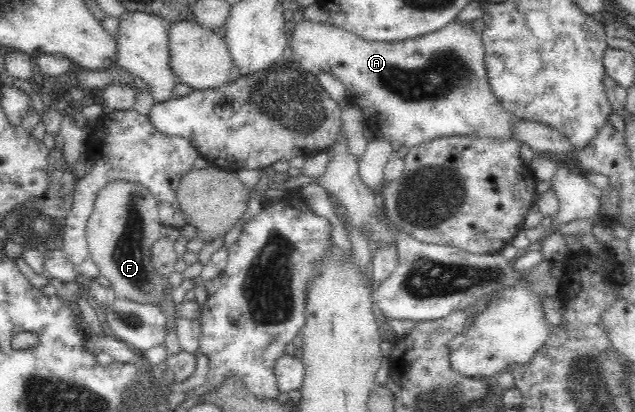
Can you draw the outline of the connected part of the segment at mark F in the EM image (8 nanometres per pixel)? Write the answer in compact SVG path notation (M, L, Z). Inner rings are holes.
M118 180L107 183L106 187L98 192L93 206L86 226L87 245L91 259L99 270L102 284L110 290L110 297L162 307L166 295L164 280L169 279L164 279L164 276L158 274L152 262L152 247L161 239L160 229L163 227L156 198L142 184Z

